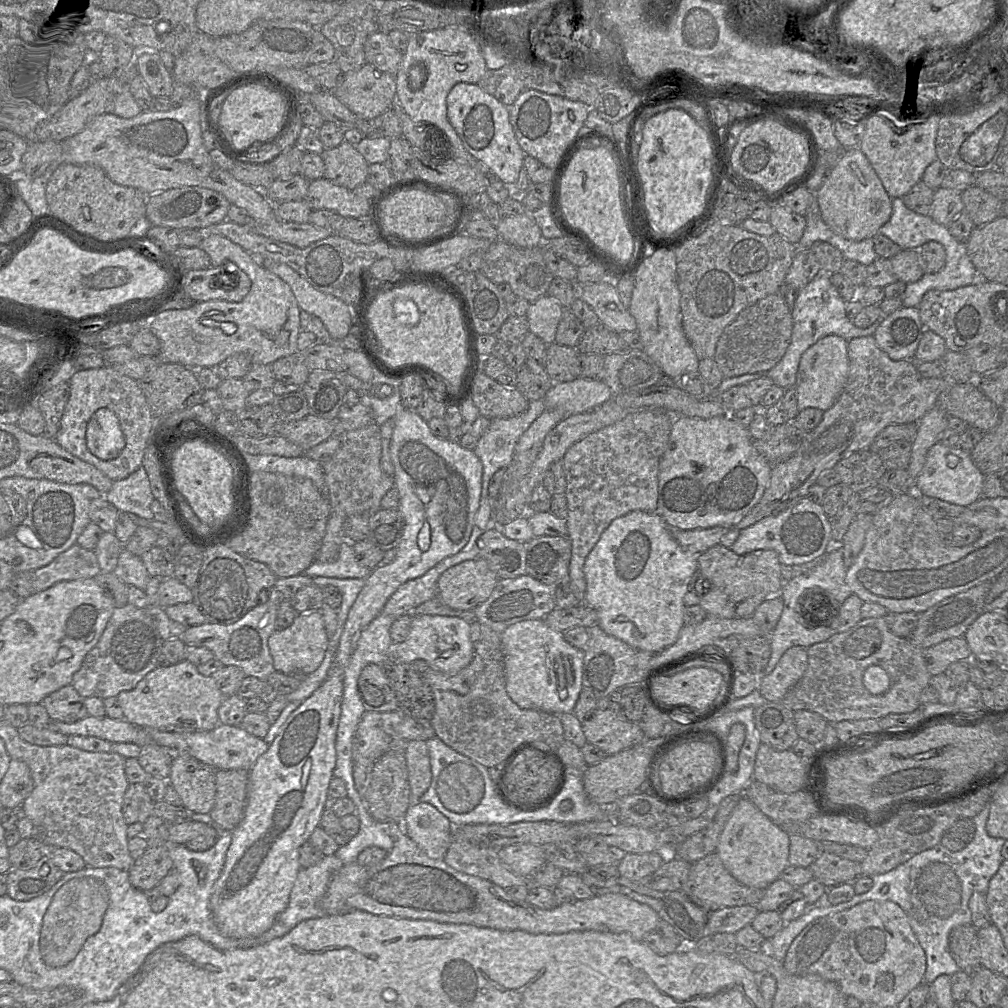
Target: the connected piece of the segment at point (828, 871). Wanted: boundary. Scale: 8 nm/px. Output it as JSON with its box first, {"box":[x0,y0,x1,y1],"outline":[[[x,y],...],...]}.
{"box":[810,851,860,888],"outline":[[[823,851],[810,869],[814,879],[826,888],[853,883],[860,876],[860,863]]]}

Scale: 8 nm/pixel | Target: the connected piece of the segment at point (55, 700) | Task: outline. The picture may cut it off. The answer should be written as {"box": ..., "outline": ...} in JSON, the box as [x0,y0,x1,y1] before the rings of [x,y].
{"box":[41,684,88,723],"outline":[[[70,684],[46,696],[41,704],[51,721],[74,723],[88,716],[84,699]]]}

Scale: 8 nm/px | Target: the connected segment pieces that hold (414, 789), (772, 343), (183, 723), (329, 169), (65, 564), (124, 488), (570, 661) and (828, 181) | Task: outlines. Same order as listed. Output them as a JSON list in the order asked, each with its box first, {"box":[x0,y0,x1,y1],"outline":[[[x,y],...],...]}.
[{"box":[404,740,432,803],"outline":[[[413,740],[404,744],[412,803],[420,797],[431,784],[432,773],[428,747],[425,741]]]},{"box":[714,293,792,379],"outline":[[[780,293],[771,294],[745,308],[721,335],[714,360],[724,379],[767,372],[785,355],[792,337],[792,311]]]},{"box":[116,659,224,731],"outline":[[[184,659],[174,665],[157,666],[134,689],[116,696],[123,718],[140,728],[211,731],[219,725],[218,709],[224,699],[213,678],[203,676]]]},{"box":[321,140,369,190],"outline":[[[344,140],[336,147],[324,149],[321,156],[325,164],[324,177],[332,183],[353,190],[366,182],[369,164],[355,145]]]},{"box":[33,544,101,593],"outline":[[[74,544],[52,562],[33,571],[33,593],[61,581],[94,578],[101,572],[94,551]]]},{"box":[105,466,154,518],"outline":[[[141,466],[128,477],[115,480],[105,500],[119,512],[134,514],[140,518],[154,518],[150,505],[154,500],[146,470]]]},{"box":[500,619,583,714],"outline":[[[543,619],[515,623],[500,634],[504,658],[506,691],[521,708],[553,714],[572,713],[582,690],[583,650],[567,643],[563,633],[551,629]]]},{"box":[815,148,892,241],"outline":[[[859,148],[843,150],[843,155],[828,172],[815,195],[823,221],[832,231],[848,240],[861,241],[873,238],[892,215],[892,199],[884,189],[871,163]]]}]

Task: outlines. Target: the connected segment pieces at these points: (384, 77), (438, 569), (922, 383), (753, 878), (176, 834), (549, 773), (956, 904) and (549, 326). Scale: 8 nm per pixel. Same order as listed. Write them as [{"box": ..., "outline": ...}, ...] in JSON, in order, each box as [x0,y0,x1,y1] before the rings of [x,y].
[{"box":[334,63,395,120],"outline":[[[365,63],[353,72],[344,73],[343,80],[334,89],[334,95],[353,113],[365,120],[373,120],[395,105],[395,75],[381,71],[370,63]]]},{"box":[381,527,482,621],"outline":[[[473,527],[471,531],[471,535],[467,544],[456,554],[444,558],[430,570],[428,570],[424,575],[409,580],[402,584],[388,599],[385,606],[382,609],[381,614],[399,617],[405,614],[413,615],[444,615],[444,616],[456,616],[462,618],[467,621],[475,621],[474,613],[472,611],[457,611],[454,610],[444,603],[442,603],[437,597],[437,587],[438,587],[438,580],[441,574],[446,571],[448,568],[459,564],[463,561],[473,560],[478,558],[479,556],[479,549],[477,546],[477,540],[482,534],[482,530],[477,527]]]},{"box":[671,336,950,555],"outline":[[[873,336],[856,337],[848,341],[849,374],[847,382],[834,405],[824,411],[821,422],[806,434],[800,448],[789,459],[772,464],[772,471],[767,488],[760,501],[737,523],[731,527],[712,527],[707,529],[680,530],[671,529],[671,534],[677,543],[685,550],[699,555],[720,544],[721,538],[730,529],[743,530],[761,519],[789,507],[798,499],[808,497],[809,488],[823,471],[833,469],[842,459],[852,453],[872,448],[877,435],[893,424],[916,422],[922,418],[934,405],[937,396],[950,388],[950,381],[944,377],[925,378],[917,370],[915,361],[893,361],[879,348]]]},{"box":[716,796,790,889],"outline":[[[742,796],[720,834],[716,853],[728,872],[741,884],[766,889],[790,865],[789,837],[787,832]]]},{"box":[167,818,217,851],"outline":[[[189,818],[170,824],[167,843],[182,844],[192,851],[206,851],[215,845],[217,839],[215,828]]]},{"box":[500,749,561,805],"outline":[[[526,749],[510,764],[500,789],[512,803],[530,805],[549,797],[561,776],[558,762],[541,750]]]},{"box":[766,802,1005,984],"outline":[[[990,802],[974,818],[958,819],[942,836],[940,843],[933,848],[919,854],[907,856],[904,862],[891,871],[872,876],[872,888],[861,894],[854,895],[849,901],[833,906],[811,907],[799,918],[786,923],[783,928],[770,940],[767,940],[766,950],[778,961],[784,961],[786,953],[795,937],[811,922],[816,919],[832,915],[865,901],[892,901],[905,912],[912,931],[926,956],[926,970],[924,982],[931,984],[940,975],[951,976],[960,971],[948,949],[950,931],[959,925],[971,924],[971,912],[968,906],[969,899],[974,892],[984,895],[989,882],[999,869],[1003,858],[1001,849],[1005,844],[1003,838],[993,838],[986,831],[986,823],[990,812]]]},{"box":[526,295,564,345],"outline":[[[544,295],[530,303],[526,319],[529,332],[536,335],[546,345],[555,342],[557,326],[564,308],[552,297]]]}]

